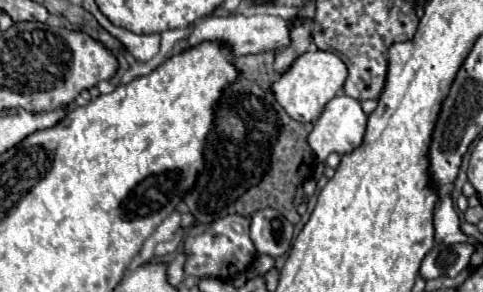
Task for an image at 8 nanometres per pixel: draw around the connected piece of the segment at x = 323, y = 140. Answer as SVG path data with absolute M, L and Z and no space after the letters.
M337 95L323 107L323 113L313 123L313 131L309 133L307 143L313 149L317 161L325 161L327 155L331 155L331 153L341 153L341 155L351 153L353 149L357 149L361 145L363 135L365 135L365 125L367 125L367 115L363 113L361 103L353 97Z

